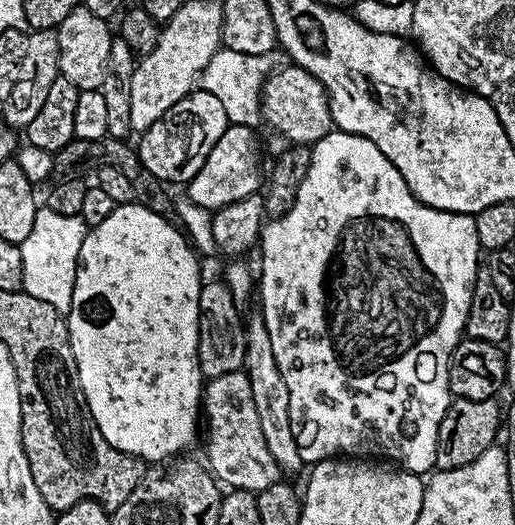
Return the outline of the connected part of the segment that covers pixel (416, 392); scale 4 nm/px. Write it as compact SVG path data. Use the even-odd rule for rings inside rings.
M335 128L311 146L309 172L305 180L301 180L293 208L289 208L289 212L280 218L271 218L264 225L257 250L263 253L259 258L260 278L257 278L257 294L259 290L259 302L263 305L263 323L269 332L269 341L273 343L277 368L281 368L281 380L285 380L285 388L289 388L289 420L303 463L314 464L327 458L358 456L363 460L386 460L420 476L434 471L437 432L441 428L447 405L453 400L447 365L451 362L451 353L456 344L464 337L471 289L481 265L481 247L474 217L445 212L419 202L415 193L405 184L401 172L397 172L395 165L384 156L381 148L377 148L377 144L373 144L373 140Z

